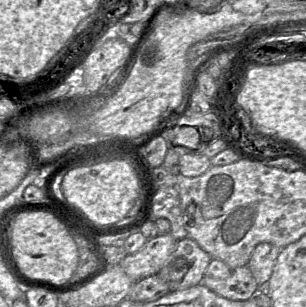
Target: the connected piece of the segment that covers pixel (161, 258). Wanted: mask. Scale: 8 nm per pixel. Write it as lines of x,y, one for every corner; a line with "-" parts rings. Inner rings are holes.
170,233
160,234
147,240
136,253
128,254
119,265
134,282
156,275
174,252
177,242

